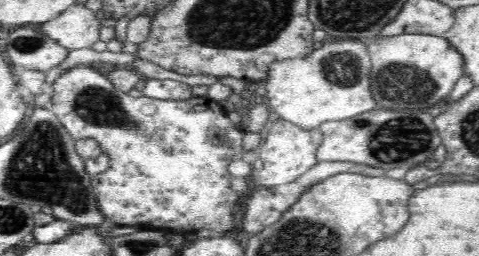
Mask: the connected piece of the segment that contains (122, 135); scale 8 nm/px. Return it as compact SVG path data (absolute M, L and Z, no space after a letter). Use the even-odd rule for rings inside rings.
M79 65L66 70L65 73L55 79L52 89L52 111L59 117L67 132L78 141L81 139L94 140L100 152L106 154L106 157L109 158L109 168L105 172L91 177L91 187L93 187L93 192L95 192L95 203L97 204L99 213L101 213L101 217L105 219L103 222L105 228L109 228L112 225L139 225L144 226L144 228L181 230L181 234L191 234L193 230L197 231L201 228L208 228L209 230L215 231L218 236L228 234L229 230L235 228L235 213L238 211L238 206L236 205L240 205L241 208L246 193L236 192L230 188L230 180L232 177L229 171L227 171L227 167L241 154L243 135L245 132L238 130L229 118L227 118L226 113L217 101L209 97L201 96L193 96L186 99L153 98L145 97L143 93L139 94L139 98L135 98L135 94L130 94L130 92L126 93L115 88L109 82L109 79L99 72L99 69L89 65Z

